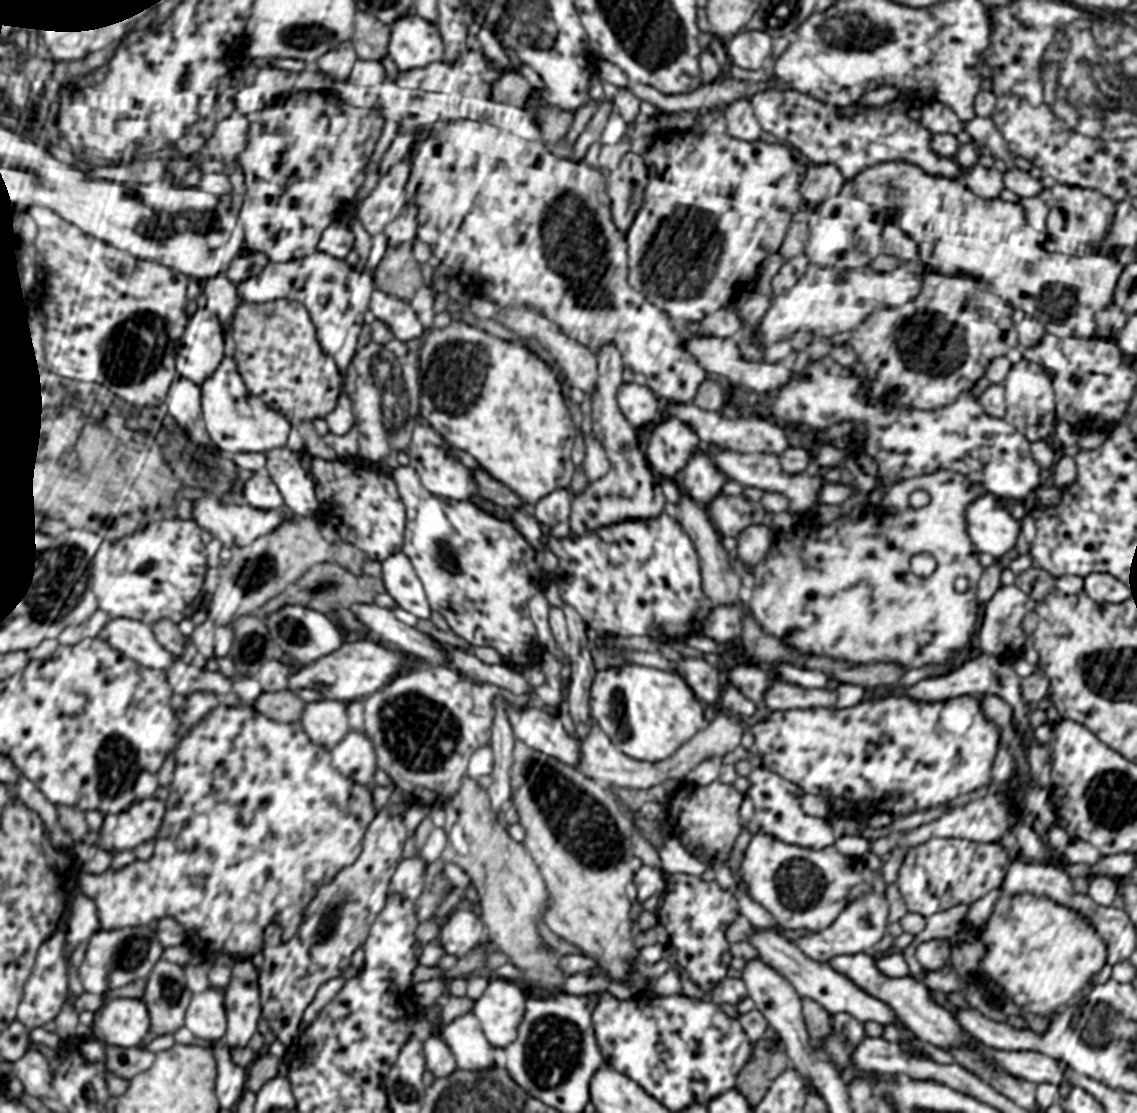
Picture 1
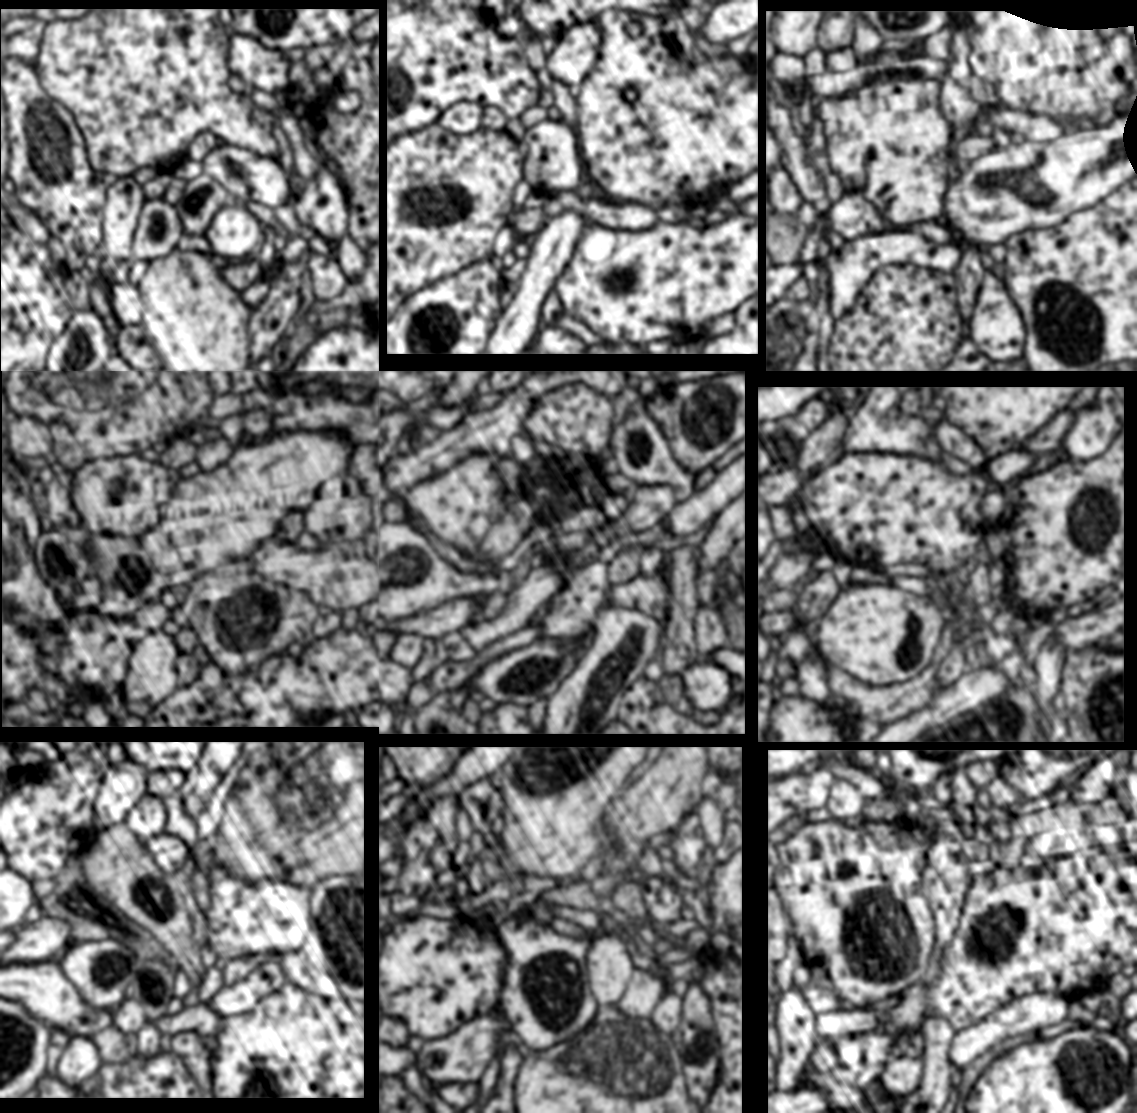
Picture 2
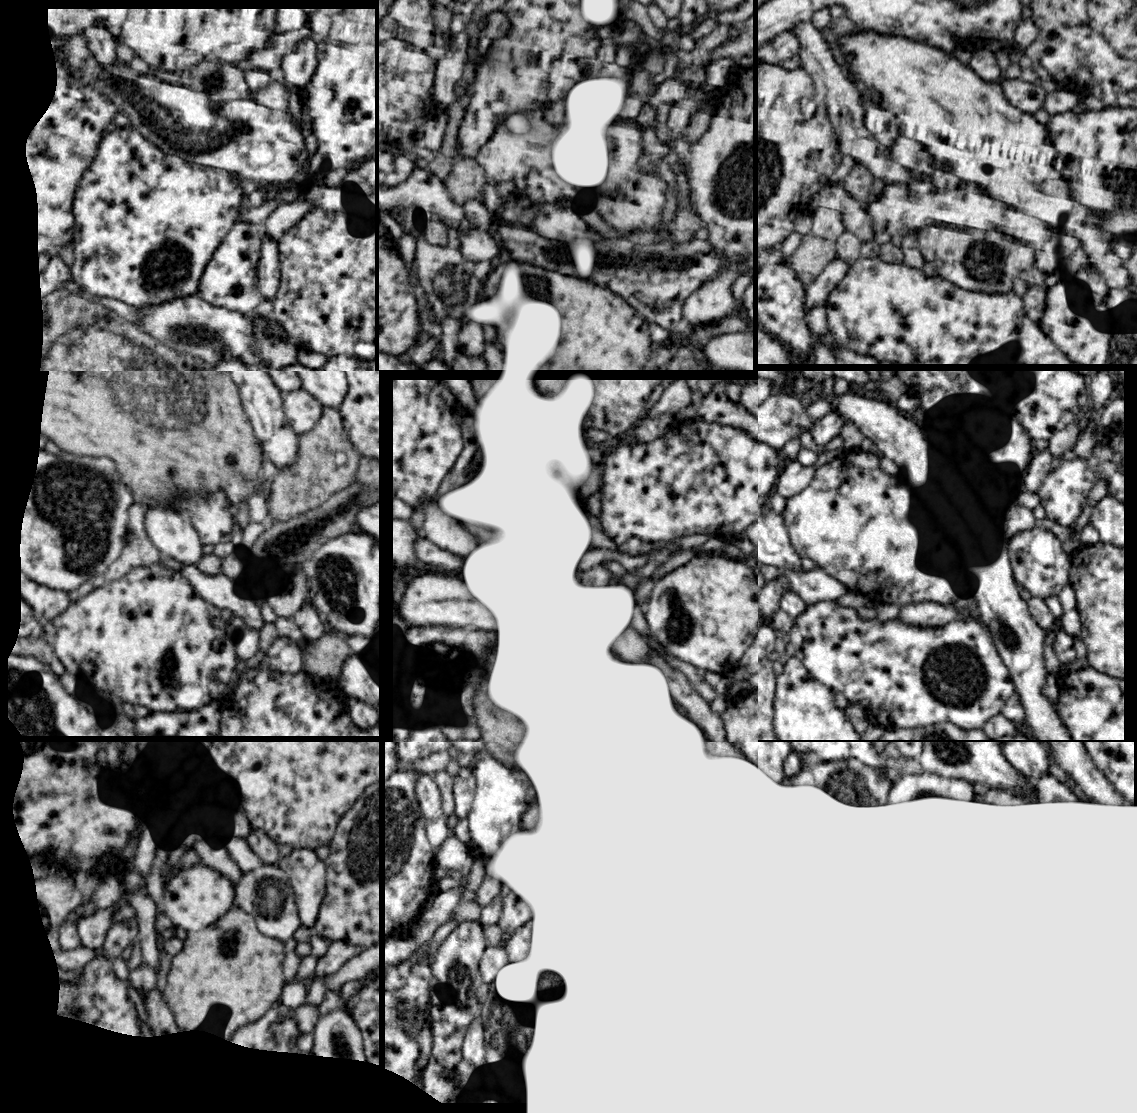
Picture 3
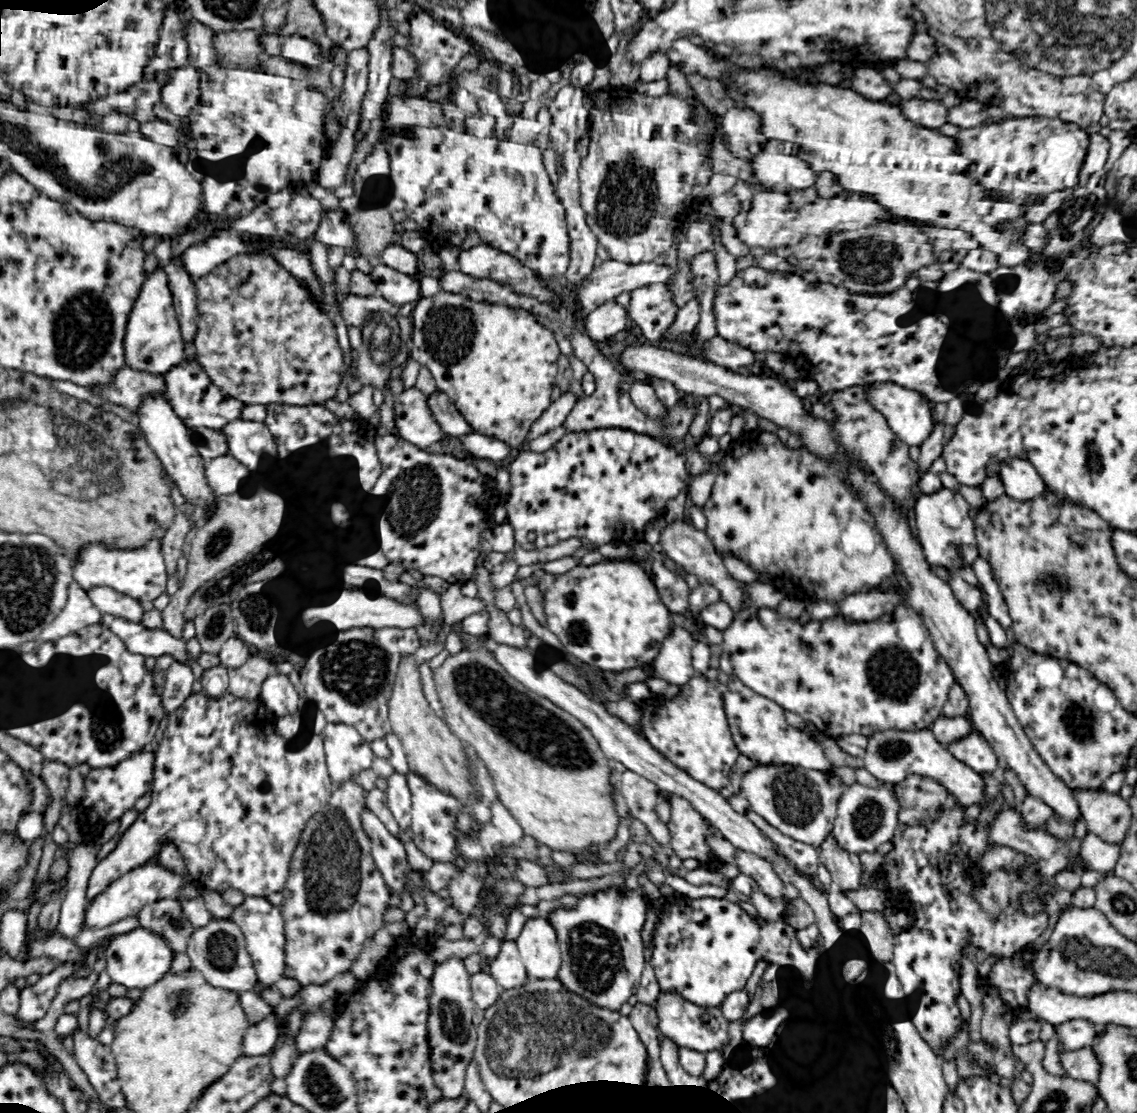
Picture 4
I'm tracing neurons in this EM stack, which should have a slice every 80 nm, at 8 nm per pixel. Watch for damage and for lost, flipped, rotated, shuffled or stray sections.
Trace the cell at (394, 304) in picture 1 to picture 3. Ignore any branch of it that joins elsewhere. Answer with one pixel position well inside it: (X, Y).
(479, 245)

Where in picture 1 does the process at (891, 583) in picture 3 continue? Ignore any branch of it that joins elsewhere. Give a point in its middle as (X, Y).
(841, 591)

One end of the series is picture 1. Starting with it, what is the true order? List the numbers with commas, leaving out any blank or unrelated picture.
1, 2, 4, 3

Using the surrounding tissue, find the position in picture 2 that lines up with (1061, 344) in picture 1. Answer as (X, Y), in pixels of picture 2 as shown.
(123, 617)

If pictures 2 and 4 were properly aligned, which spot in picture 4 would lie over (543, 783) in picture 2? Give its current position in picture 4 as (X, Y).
(570, 766)

